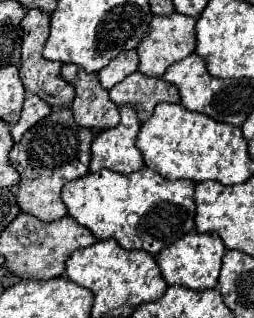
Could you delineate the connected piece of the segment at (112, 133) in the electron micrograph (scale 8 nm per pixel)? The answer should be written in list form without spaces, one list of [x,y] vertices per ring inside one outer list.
[[[133,105],[121,107],[121,123],[117,129],[103,129],[97,133],[91,145],[91,165],[89,171],[113,169],[117,173],[133,173],[145,167],[141,151],[137,149],[137,135],[141,123]]]

